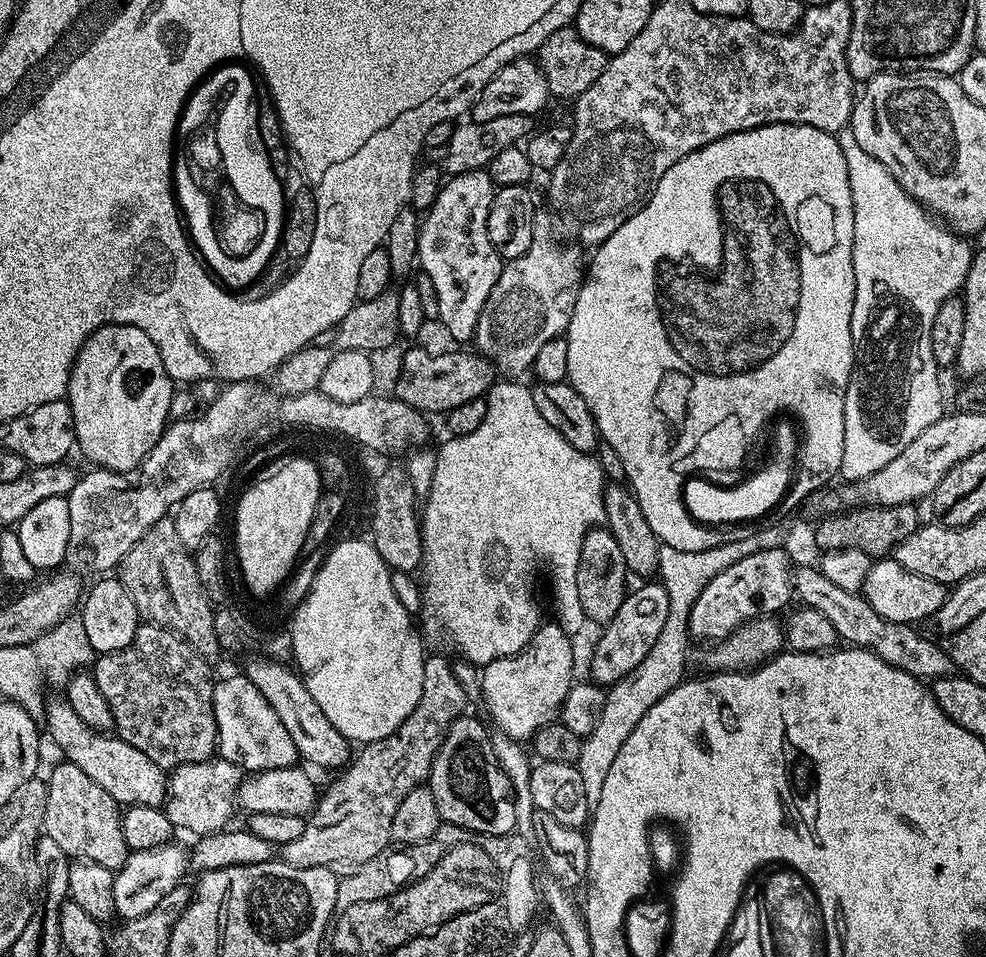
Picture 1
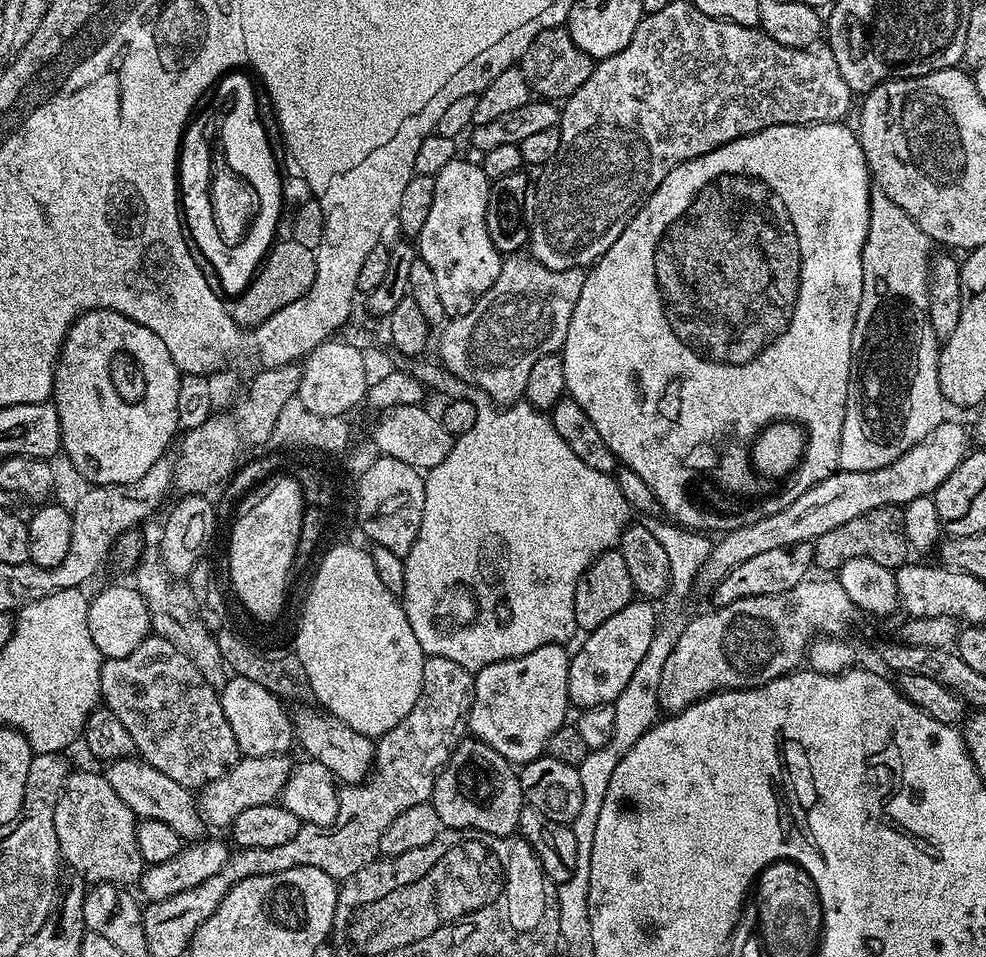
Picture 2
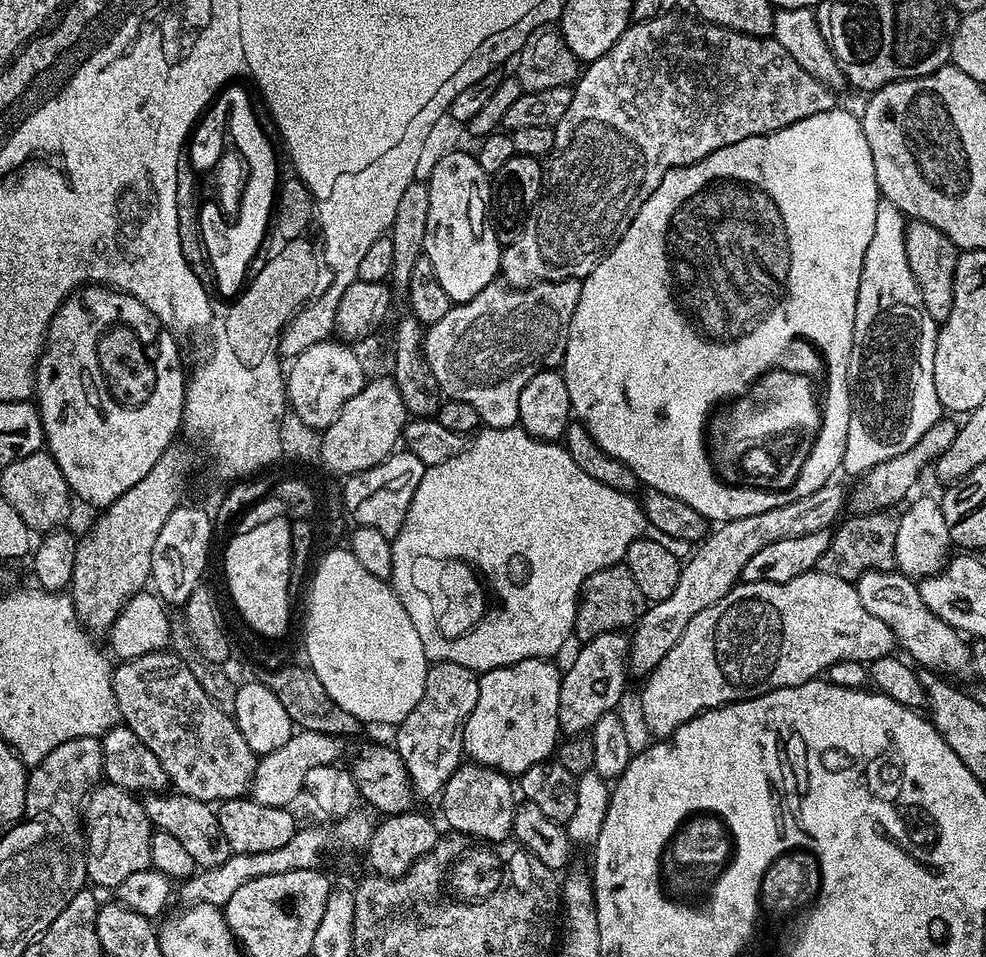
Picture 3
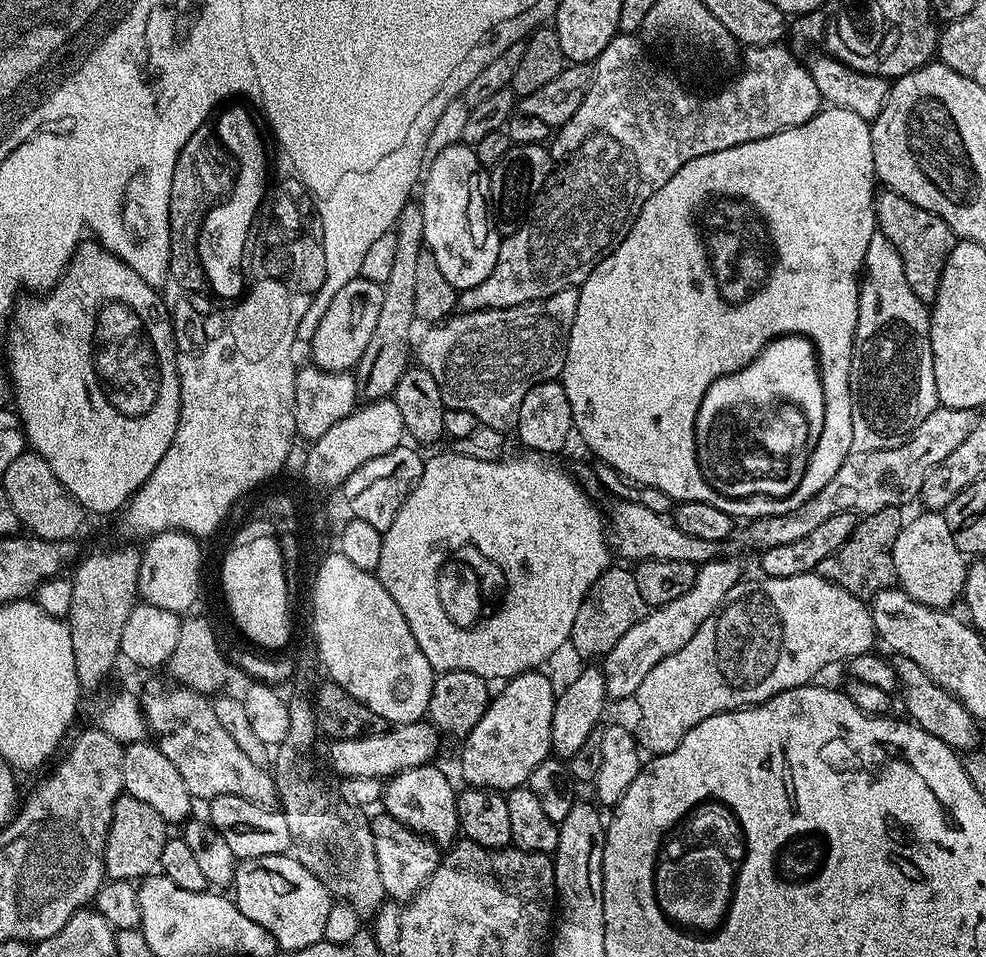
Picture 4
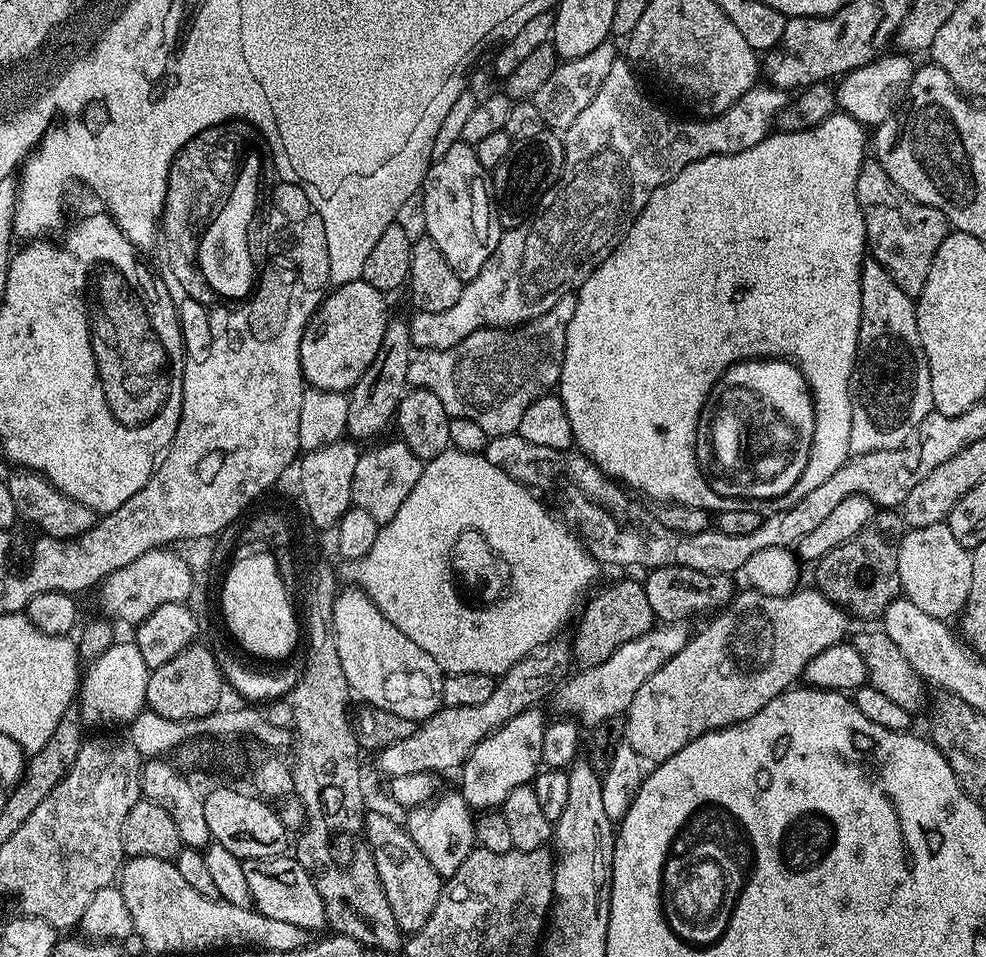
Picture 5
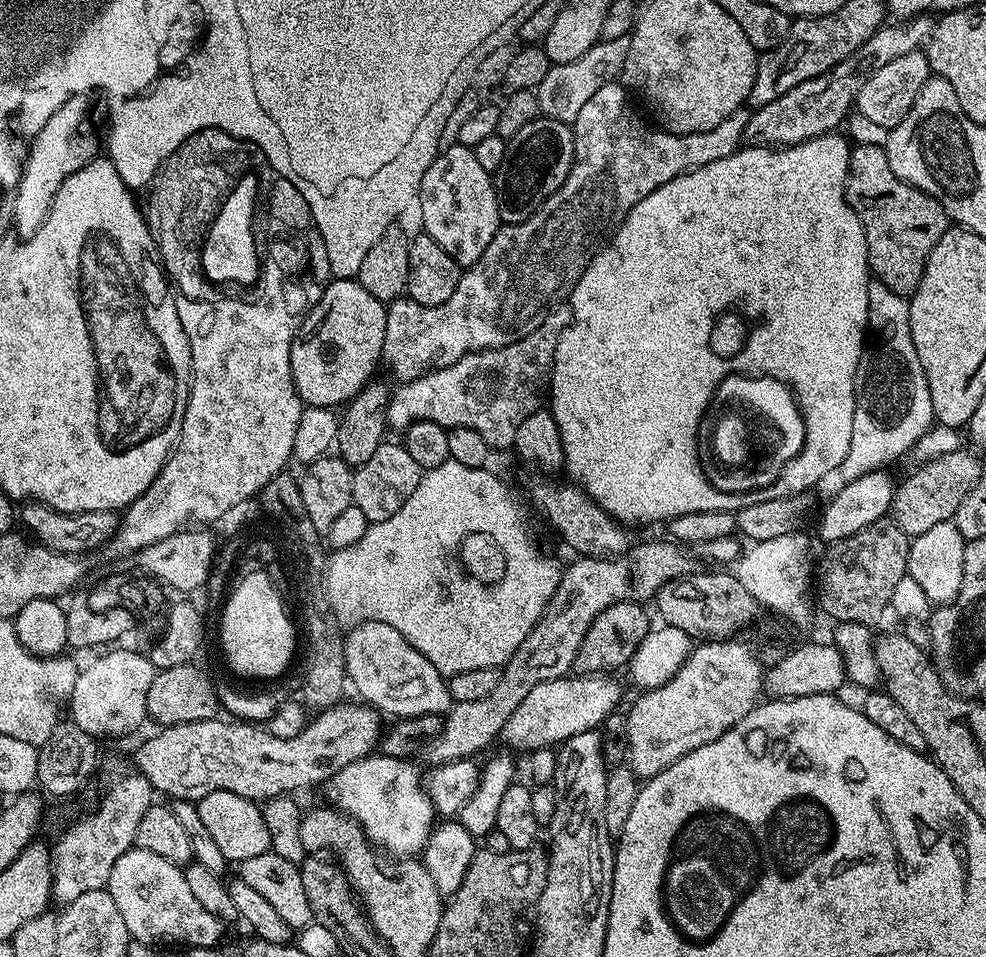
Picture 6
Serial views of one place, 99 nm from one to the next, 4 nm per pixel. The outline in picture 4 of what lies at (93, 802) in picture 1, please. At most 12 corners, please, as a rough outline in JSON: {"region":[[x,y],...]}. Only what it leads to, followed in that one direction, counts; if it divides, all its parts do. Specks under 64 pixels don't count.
{"region":[[122,794],[104,847],[108,880],[159,869],[170,826]]}

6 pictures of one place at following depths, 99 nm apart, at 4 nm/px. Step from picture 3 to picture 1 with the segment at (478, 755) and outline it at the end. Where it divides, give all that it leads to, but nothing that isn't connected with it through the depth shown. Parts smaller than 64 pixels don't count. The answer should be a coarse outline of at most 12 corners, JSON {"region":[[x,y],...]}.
{"region":[[544,628],[483,665],[487,719],[528,742],[574,683],[571,635]]}

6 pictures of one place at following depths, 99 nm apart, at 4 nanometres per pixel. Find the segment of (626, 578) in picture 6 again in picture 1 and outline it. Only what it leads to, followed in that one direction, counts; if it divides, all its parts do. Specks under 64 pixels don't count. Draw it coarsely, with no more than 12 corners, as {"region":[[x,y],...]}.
{"region":[[219,758],[171,769],[162,805],[193,837],[229,827],[243,768]]}

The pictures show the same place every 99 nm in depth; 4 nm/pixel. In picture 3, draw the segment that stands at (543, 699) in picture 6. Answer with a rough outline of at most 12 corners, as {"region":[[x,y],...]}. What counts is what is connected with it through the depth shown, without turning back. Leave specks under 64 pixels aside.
{"region":[[846,488],[713,527],[674,594],[631,629],[629,673],[648,677],[690,618],[770,542],[831,529]]}

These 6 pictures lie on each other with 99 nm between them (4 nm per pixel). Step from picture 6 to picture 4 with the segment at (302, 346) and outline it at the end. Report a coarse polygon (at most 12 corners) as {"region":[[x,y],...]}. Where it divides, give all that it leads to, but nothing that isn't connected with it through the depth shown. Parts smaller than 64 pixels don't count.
{"region":[[356,277],[312,332],[311,363],[351,371],[382,309],[384,287]]}

